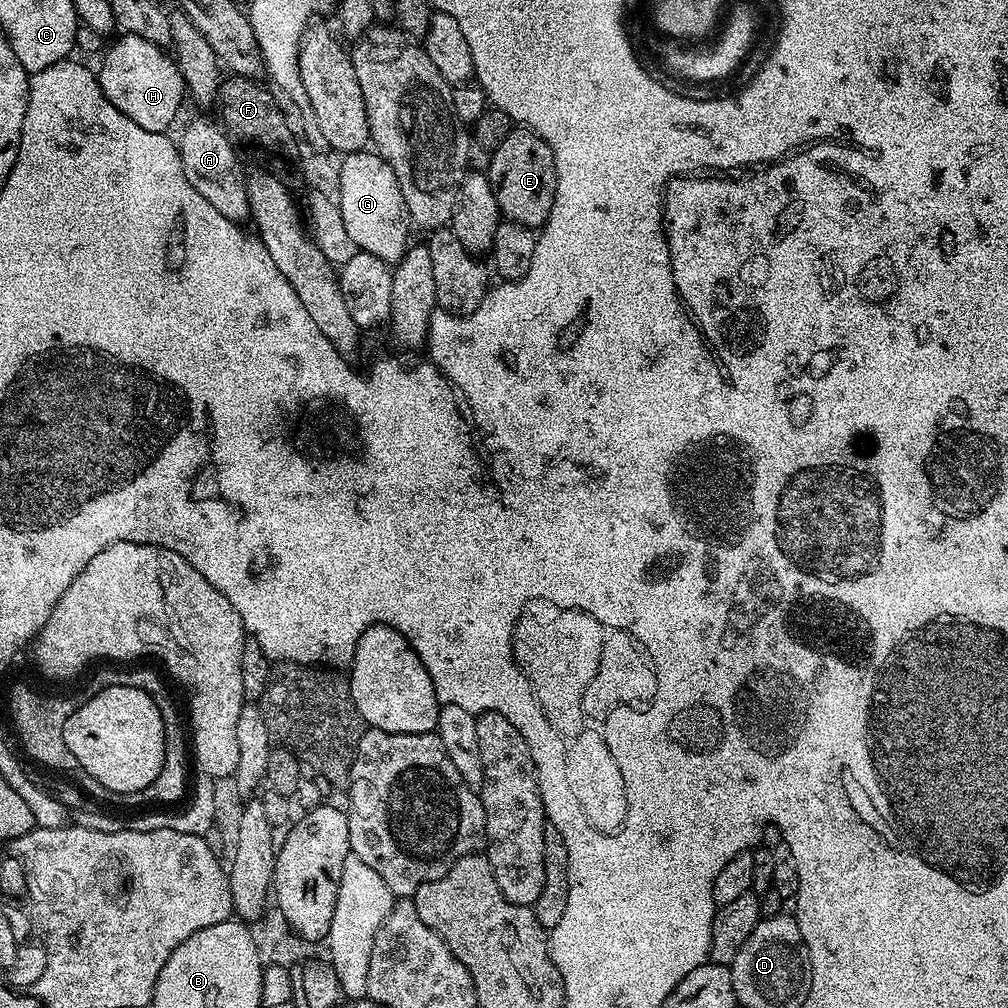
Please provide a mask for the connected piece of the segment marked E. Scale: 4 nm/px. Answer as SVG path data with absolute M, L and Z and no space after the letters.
M523 126L513 127L502 146L490 153L489 160L492 161L486 167L486 175L496 192L501 217L514 224L539 229L548 220L556 193L556 163L547 140Z

